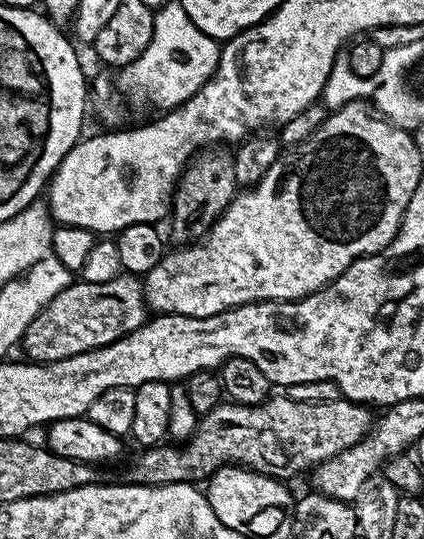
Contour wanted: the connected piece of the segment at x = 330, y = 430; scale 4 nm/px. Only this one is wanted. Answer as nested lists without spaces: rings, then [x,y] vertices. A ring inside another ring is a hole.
[[[271,397],[266,400],[265,403],[257,403],[255,407],[249,407],[248,405],[240,405],[233,401],[223,401],[218,404],[216,409],[212,409],[207,415],[201,416],[198,427],[194,431],[194,436],[188,440],[185,440],[178,445],[170,445],[174,447],[166,447],[167,445],[155,445],[142,450],[137,453],[138,456],[130,463],[130,468],[127,469],[125,478],[131,483],[146,483],[148,486],[152,485],[168,485],[169,483],[193,483],[197,484],[198,479],[201,481],[209,480],[211,475],[216,474],[222,467],[229,467],[231,465],[237,465],[239,467],[246,467],[249,471],[258,471],[261,475],[272,475],[276,479],[283,481],[290,481],[293,475],[298,475],[301,471],[309,472],[311,469],[318,466],[319,463],[328,461],[332,457],[336,457],[336,453],[340,453],[344,449],[348,449],[352,445],[356,445],[362,440],[363,437],[369,433],[372,426],[372,418],[370,419],[371,408],[361,403],[353,403],[351,399],[343,399],[341,397],[337,399],[313,399],[312,401],[296,401],[289,397],[283,397],[283,399],[277,399],[277,397]]]

